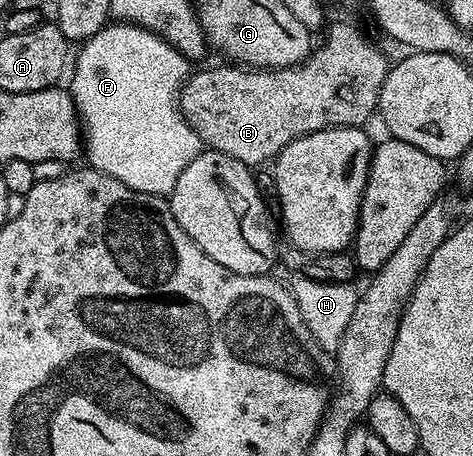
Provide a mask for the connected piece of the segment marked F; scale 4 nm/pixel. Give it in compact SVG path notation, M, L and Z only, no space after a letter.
M108 23L90 39L78 46L73 68L69 73L69 92L79 113L81 132L85 142L86 164L101 171L133 191L167 197L177 183L181 171L197 159L204 148L197 131L183 117L179 109L178 92L192 72L192 62L181 55L164 37L138 23Z

